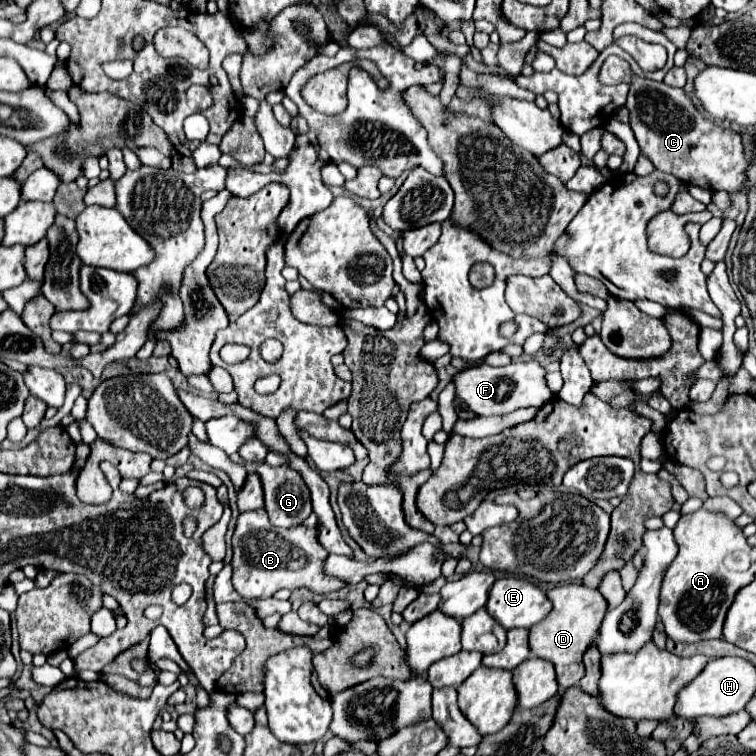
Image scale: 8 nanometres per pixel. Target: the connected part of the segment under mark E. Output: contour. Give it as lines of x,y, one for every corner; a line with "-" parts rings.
509,575
494,582
486,604
492,618
506,630
532,628
552,610
546,592
523,576

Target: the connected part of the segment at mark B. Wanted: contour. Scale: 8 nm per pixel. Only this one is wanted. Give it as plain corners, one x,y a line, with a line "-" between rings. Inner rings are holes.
264,508
242,512
236,522
236,530
232,536
232,566
234,576
232,584
236,592
250,600
250,598
270,598
276,590
298,590
308,588
312,594
328,594
344,588
346,584
340,578
330,578
322,574
322,562
326,560
328,552
318,542
316,528
306,528
298,524
294,528
276,528
270,524
268,514

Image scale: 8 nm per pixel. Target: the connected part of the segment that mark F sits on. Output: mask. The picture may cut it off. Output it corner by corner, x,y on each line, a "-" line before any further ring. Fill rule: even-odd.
536,360
530,362
510,362
508,366
494,368
488,364
462,370
454,376
456,394
468,404
468,408
478,416
504,416
518,408
542,408
554,398
552,390
546,386
546,368

